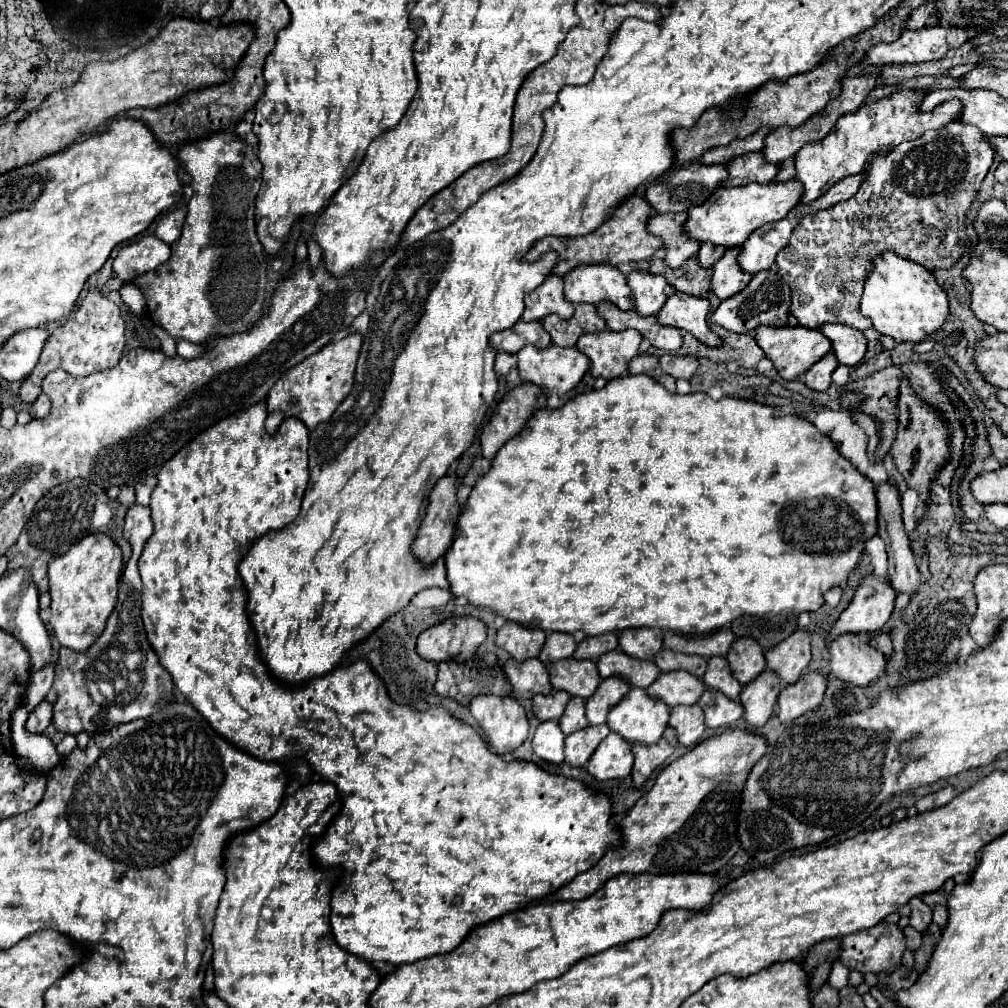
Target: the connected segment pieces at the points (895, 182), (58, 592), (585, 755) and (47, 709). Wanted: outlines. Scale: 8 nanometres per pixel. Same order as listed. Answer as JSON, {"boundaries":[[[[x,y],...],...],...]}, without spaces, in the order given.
{"boundaries":[[[[950,122],[944,128],[928,130],[924,136],[912,142],[896,146],[888,156],[876,156],[868,164],[866,180],[862,182],[856,196],[840,202],[828,210],[820,210],[812,216],[800,220],[792,232],[790,244],[776,256],[776,264],[784,282],[792,288],[794,304],[790,314],[806,328],[818,328],[826,322],[848,324],[856,330],[866,330],[872,322],[860,314],[862,282],[878,254],[884,250],[894,250],[906,260],[912,260],[930,272],[936,268],[950,268],[958,258],[968,252],[966,242],[966,212],[972,200],[978,196],[978,188],[992,166],[994,150],[988,138],[962,122]]],[[[90,534],[66,554],[54,556],[48,566],[52,616],[50,626],[60,646],[84,652],[102,634],[118,598],[118,576],[122,572],[122,552],[106,534]]],[[[600,724],[600,726],[588,726],[580,732],[566,736],[566,746],[564,746],[566,760],[564,762],[570,766],[586,766],[586,762],[590,760],[598,744],[608,736],[608,732],[610,732],[608,726]]],[[[48,700],[40,702],[40,706],[36,706],[36,710],[30,712],[28,722],[26,722],[26,730],[34,732],[34,734],[42,734],[52,722],[52,704]]]]}

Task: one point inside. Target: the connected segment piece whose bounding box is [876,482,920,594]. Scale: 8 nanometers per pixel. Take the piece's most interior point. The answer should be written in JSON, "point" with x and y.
{"point":[903,574]}

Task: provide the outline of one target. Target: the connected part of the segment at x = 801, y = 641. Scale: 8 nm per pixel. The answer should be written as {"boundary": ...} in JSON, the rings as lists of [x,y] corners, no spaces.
{"boundary":[[[798,628],[778,646],[764,652],[768,668],[778,672],[786,684],[794,684],[810,662],[810,632]]]}

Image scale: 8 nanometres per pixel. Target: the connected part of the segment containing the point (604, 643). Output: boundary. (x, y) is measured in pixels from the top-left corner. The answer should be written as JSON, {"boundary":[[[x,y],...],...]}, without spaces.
{"boundary":[[[608,632],[604,636],[594,636],[594,638],[584,638],[576,652],[574,658],[576,660],[598,660],[602,654],[610,652],[618,648],[618,636],[614,632]]]}

